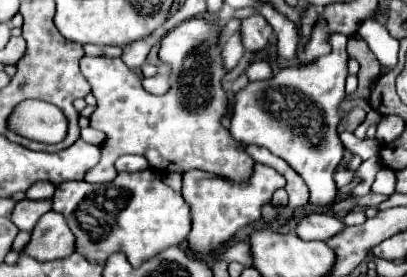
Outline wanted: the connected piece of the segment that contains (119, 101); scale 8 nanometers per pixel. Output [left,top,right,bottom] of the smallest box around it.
[80,17,254,183]

